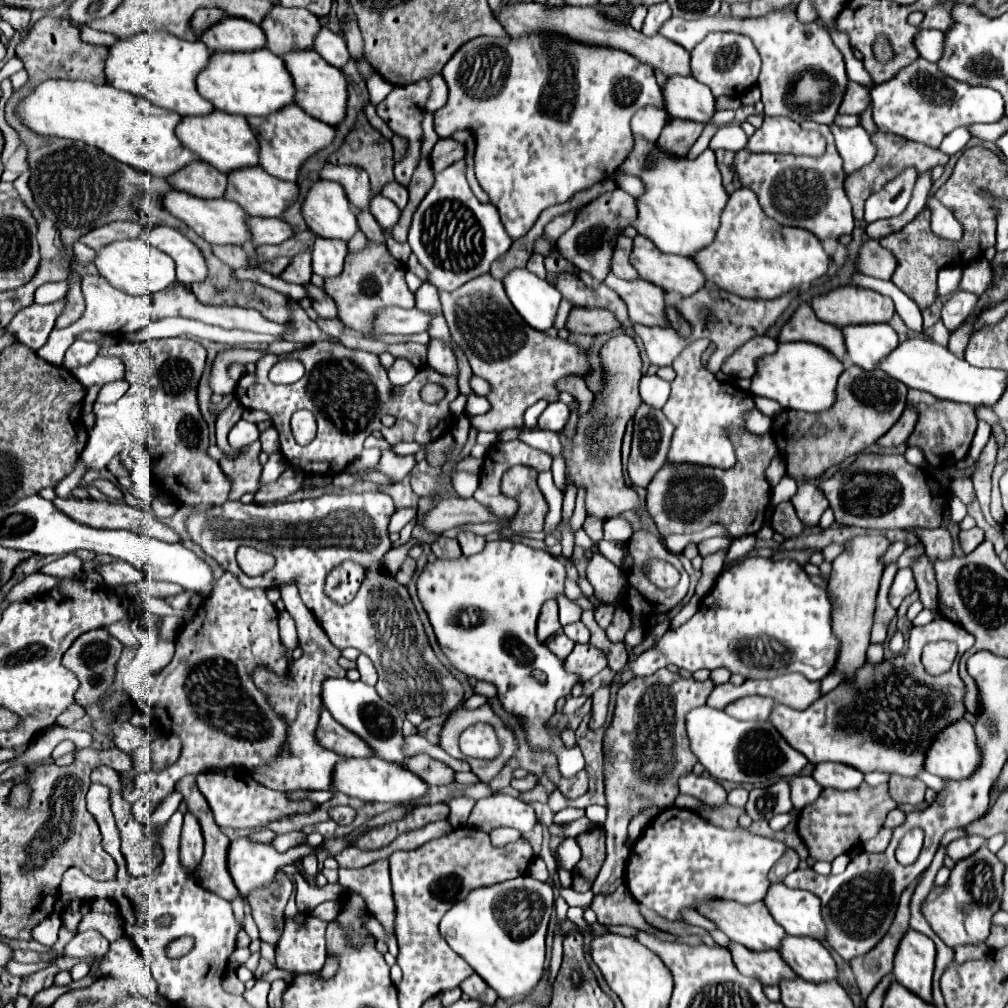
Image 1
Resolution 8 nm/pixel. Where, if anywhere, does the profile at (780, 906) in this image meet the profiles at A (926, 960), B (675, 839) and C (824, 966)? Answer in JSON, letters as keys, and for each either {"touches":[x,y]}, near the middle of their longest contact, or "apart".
{"A":"apart","B":{"touches":[766,891]},"C":{"touches":[806,935]}}

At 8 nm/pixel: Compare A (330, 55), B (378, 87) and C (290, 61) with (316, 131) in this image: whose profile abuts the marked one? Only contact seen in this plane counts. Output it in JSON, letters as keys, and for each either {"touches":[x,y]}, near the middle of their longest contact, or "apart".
{"A":"apart","B":"apart","C":{"touches":[312,115]}}

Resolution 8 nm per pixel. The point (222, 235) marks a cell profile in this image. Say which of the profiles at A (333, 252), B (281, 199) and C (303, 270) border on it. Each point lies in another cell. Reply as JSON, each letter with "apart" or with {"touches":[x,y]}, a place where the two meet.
{"A":"apart","B":{"touches":[236,203]},"C":"apart"}

